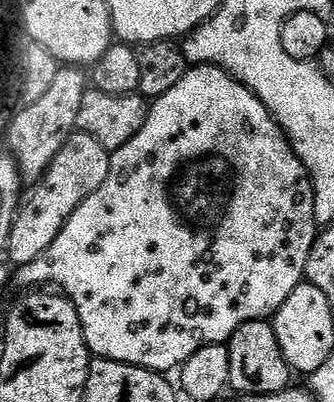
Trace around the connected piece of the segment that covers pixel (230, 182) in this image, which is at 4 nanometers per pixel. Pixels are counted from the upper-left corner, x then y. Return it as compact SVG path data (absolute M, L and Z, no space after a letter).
M202 64L190 67L189 72L183 74L183 79L172 90L167 90L167 94L152 101L143 130L139 130L139 134L135 134L127 146L110 155L103 186L99 186L99 190L95 190L95 194L91 194L91 198L87 198L83 206L79 206L79 210L67 218L67 226L59 230L59 238L51 242L50 248L42 256L16 269L17 280L25 290L41 290L52 286L68 296L70 302L77 307L85 345L94 357L169 374L172 368L173 371L180 369L206 344L228 345L241 324L252 320L269 320L276 316L283 302L287 302L291 290L295 290L295 286L306 279L305 267L318 231L313 179L290 146L284 130L273 121L267 106L252 90L240 84L234 76L228 76L222 68Z

